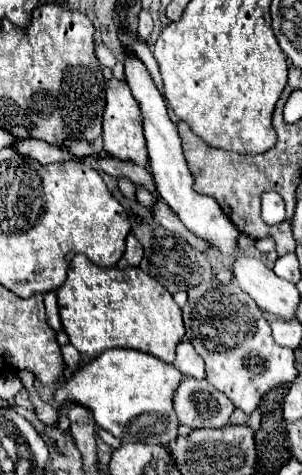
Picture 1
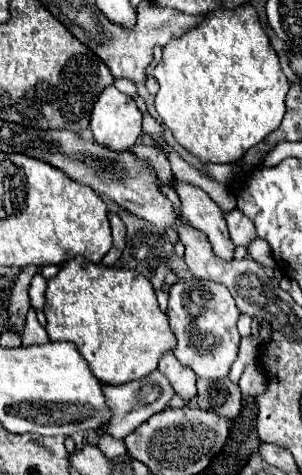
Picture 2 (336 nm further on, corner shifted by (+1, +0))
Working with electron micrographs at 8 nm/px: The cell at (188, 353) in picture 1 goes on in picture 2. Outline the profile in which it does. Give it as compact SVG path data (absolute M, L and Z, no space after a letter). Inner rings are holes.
M172 352L162 356L158 370L170 380L170 386L174 388L174 392L186 404L196 396L196 376L194 376L194 372L190 372L190 368L186 368L184 364L180 364L178 358Z

